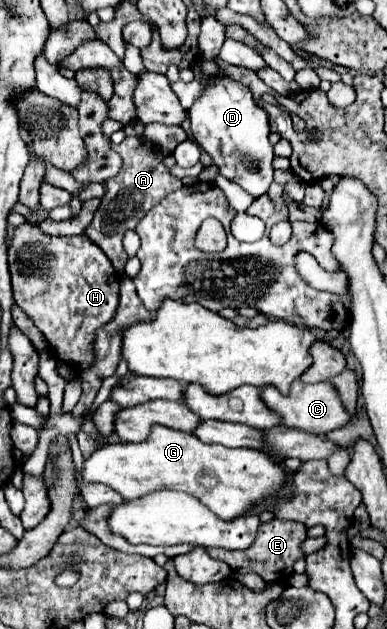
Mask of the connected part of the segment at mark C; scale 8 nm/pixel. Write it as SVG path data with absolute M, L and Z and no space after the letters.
M295 380L291 384L289 394L281 394L277 388L273 386L263 386L261 388L261 400L265 402L265 406L275 412L281 418L283 426L289 428L297 428L297 430L305 430L309 434L323 434L335 428L341 428L349 422L349 414L345 412L337 392L333 390L331 382L317 382L317 384L303 384L299 380Z

